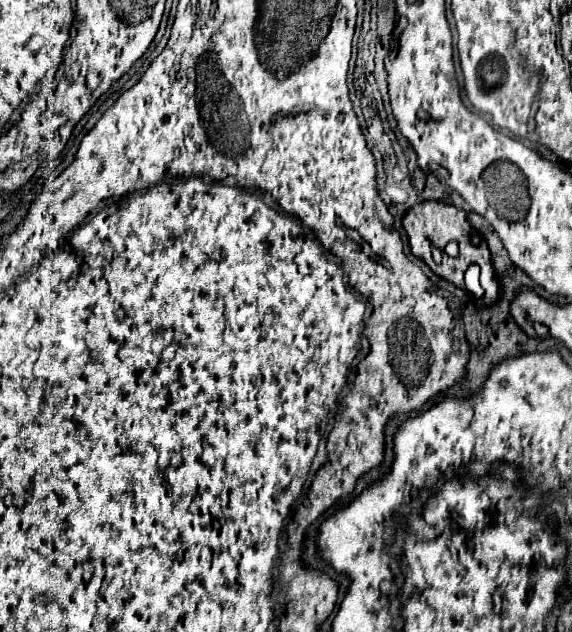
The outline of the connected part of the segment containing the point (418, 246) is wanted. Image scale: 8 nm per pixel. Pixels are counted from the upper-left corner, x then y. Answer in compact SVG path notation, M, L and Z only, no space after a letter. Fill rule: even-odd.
M425 201L425 203L417 203L405 217L403 217L403 227L409 235L409 243L411 243L411 253L415 257L419 257L437 277L453 283L455 287L461 287L463 283L463 273L467 271L469 265L477 263L481 267L481 285L485 287L485 307L491 307L499 301L501 297L501 285L497 281L497 273L493 269L491 263L491 253L487 249L487 243L481 241L479 245L471 243L473 237L473 227L467 221L467 215L461 209L455 209L453 205L443 205L437 201ZM457 241L459 245L459 255L457 257L447 257L445 255L445 247L447 243Z

